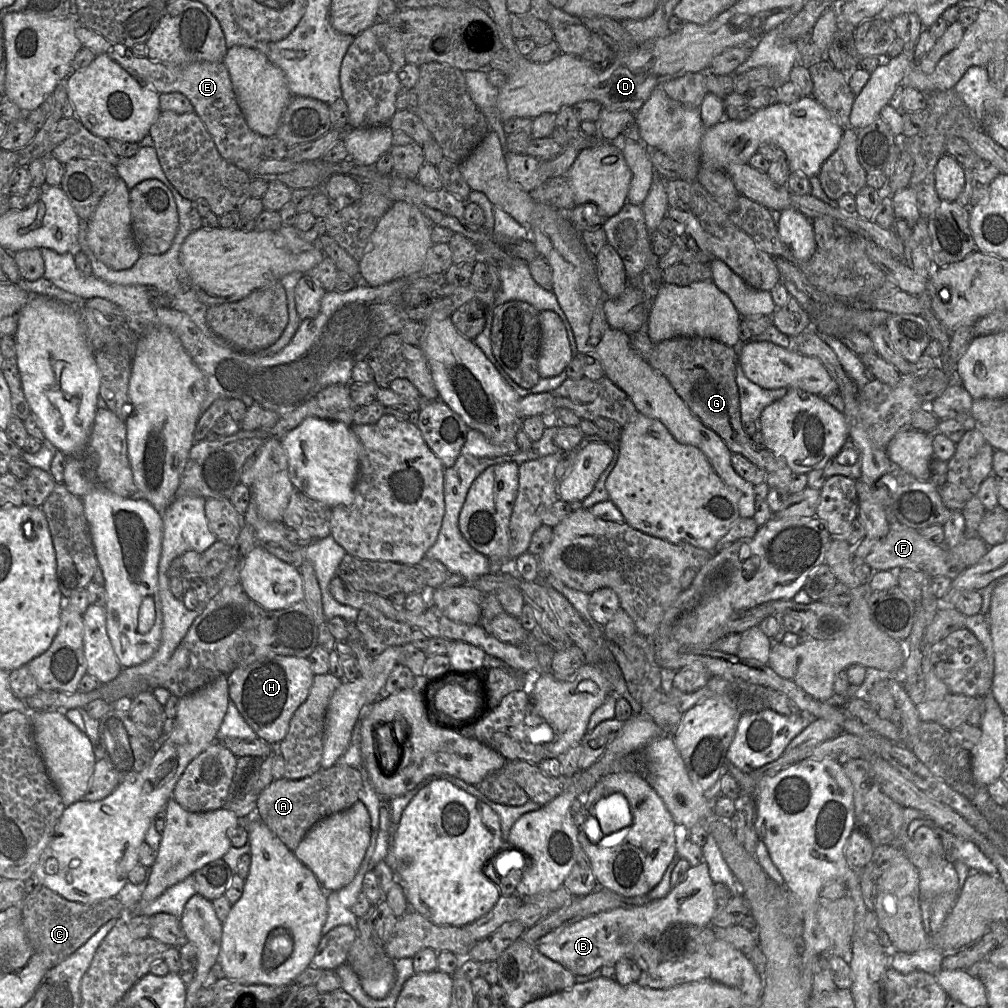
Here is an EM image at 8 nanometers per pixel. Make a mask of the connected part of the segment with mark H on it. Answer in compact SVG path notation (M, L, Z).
M268 657L245 667L235 668L228 675L229 698L257 738L275 749L286 736L294 712L307 699L313 678L314 673L307 658Z

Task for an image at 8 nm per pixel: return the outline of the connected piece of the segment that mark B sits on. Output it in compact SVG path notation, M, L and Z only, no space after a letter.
M703 861L696 866L690 866L685 879L674 886L665 897L653 899L637 908L614 908L564 924L540 938L537 948L575 976L590 974L603 966L614 966L621 958L632 957L633 949L640 940L654 940L673 924L712 924L719 907L715 899L714 885L708 864Z

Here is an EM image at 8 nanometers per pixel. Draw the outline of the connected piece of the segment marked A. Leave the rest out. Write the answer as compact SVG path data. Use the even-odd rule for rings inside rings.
M335 764L303 779L273 780L260 793L255 815L294 853L304 836L316 823L349 809L359 801L361 788L362 778L357 769Z

